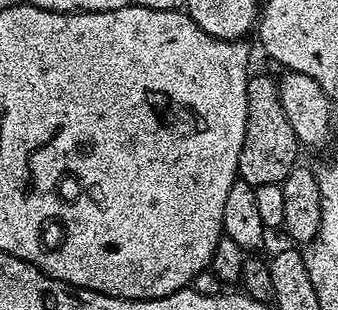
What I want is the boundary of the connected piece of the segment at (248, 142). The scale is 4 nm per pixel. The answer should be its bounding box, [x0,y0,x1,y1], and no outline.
[239,75,302,187]

